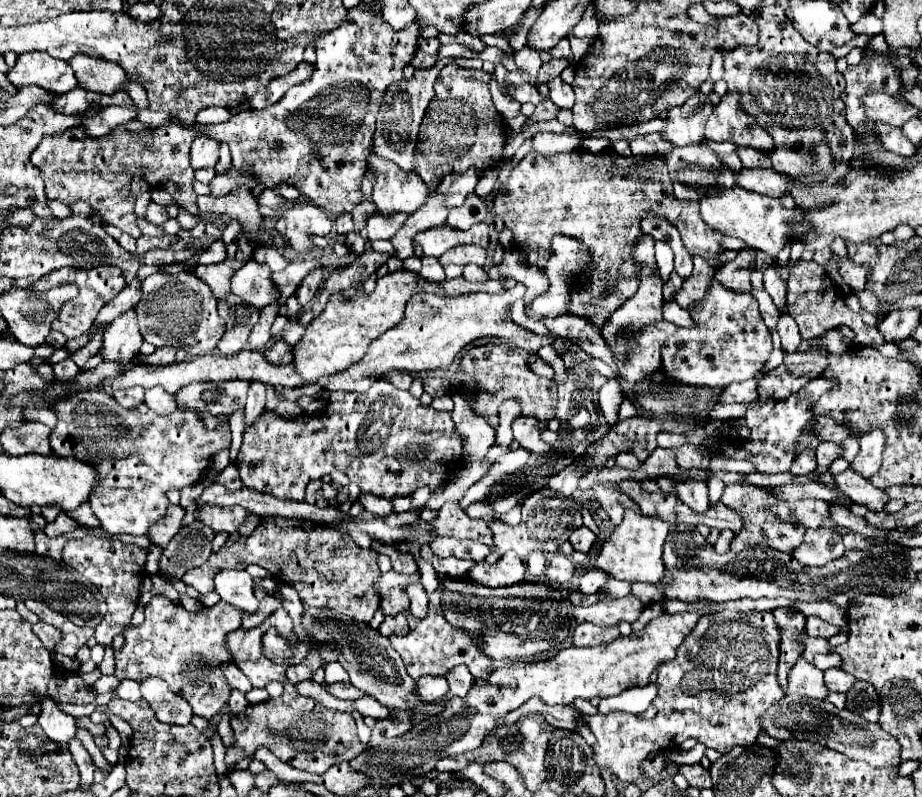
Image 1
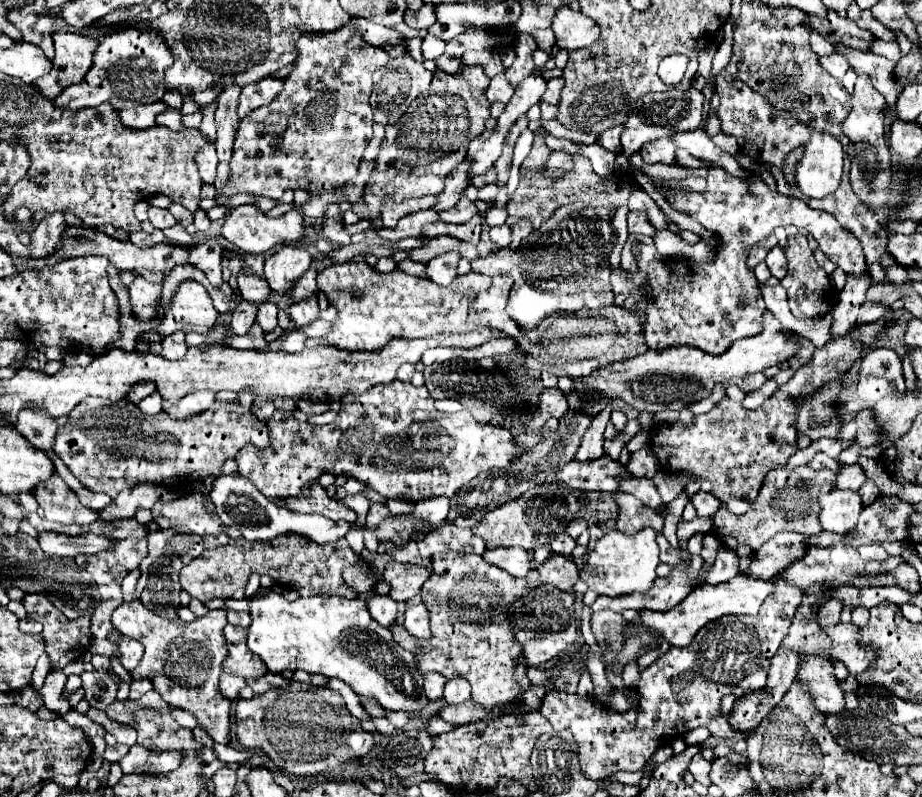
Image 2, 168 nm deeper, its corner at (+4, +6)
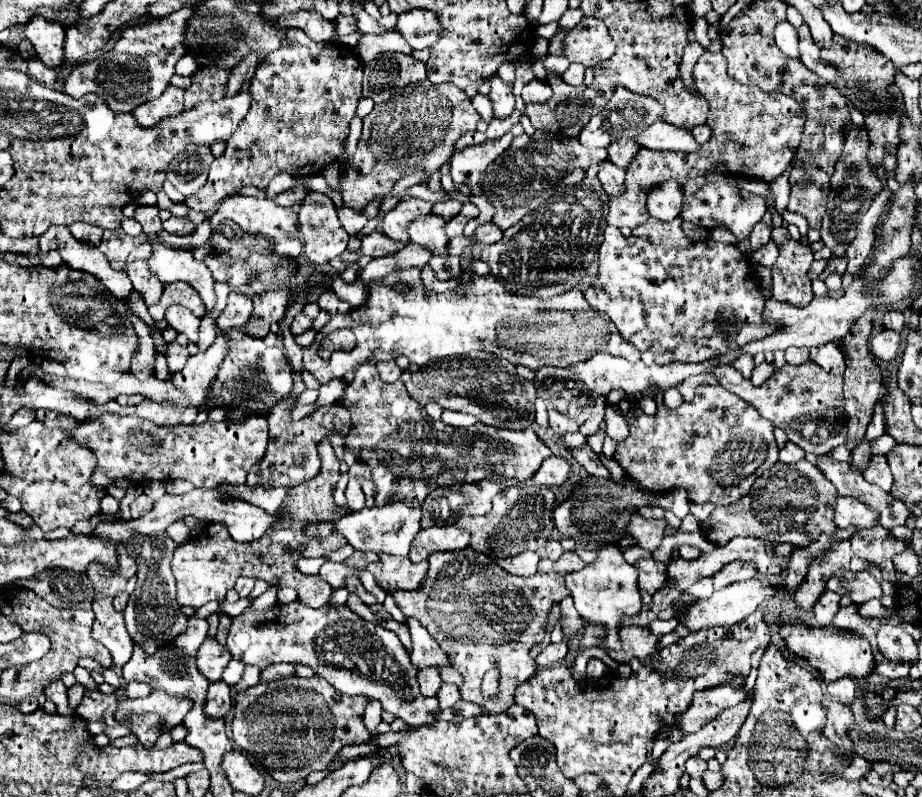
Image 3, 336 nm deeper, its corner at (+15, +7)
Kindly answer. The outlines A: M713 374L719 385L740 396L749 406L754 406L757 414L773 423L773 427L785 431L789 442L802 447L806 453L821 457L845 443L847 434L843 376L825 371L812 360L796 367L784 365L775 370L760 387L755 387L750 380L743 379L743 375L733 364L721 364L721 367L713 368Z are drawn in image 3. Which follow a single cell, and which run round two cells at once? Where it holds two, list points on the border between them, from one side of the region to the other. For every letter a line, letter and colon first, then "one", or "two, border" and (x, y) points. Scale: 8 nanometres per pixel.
A: one

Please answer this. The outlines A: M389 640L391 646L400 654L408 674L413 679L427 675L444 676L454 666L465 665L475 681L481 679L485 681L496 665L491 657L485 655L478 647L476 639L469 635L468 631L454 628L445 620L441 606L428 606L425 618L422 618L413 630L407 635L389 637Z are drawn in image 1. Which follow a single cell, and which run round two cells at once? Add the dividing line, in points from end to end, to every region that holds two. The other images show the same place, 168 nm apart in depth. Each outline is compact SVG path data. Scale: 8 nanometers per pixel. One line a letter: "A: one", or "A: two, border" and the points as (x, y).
A: one

